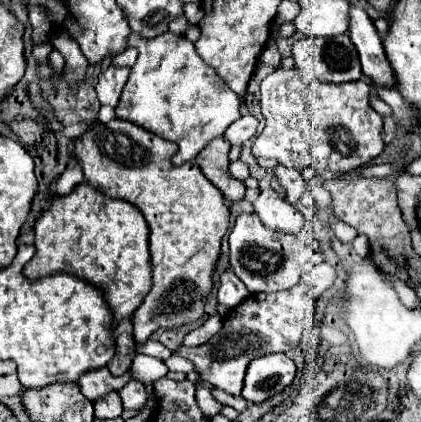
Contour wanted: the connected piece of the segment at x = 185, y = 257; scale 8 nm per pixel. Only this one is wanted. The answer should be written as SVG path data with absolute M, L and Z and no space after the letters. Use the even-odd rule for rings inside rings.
M110 120L108 124L92 122L92 126L74 140L74 158L82 164L84 182L92 188L108 194L110 198L120 198L134 204L146 218L152 238L150 238L150 262L152 262L152 290L140 304L140 308L132 316L134 324L134 340L136 344L144 344L152 332L158 328L174 328L186 322L198 320L204 312L204 302L212 288L212 270L216 258L220 254L220 242L228 232L228 216L230 210L224 204L222 192L208 182L208 178L200 172L194 162L186 162L182 166L172 166L170 158L178 148L174 142L168 142L156 136L150 130L138 128L138 124L128 120Z

